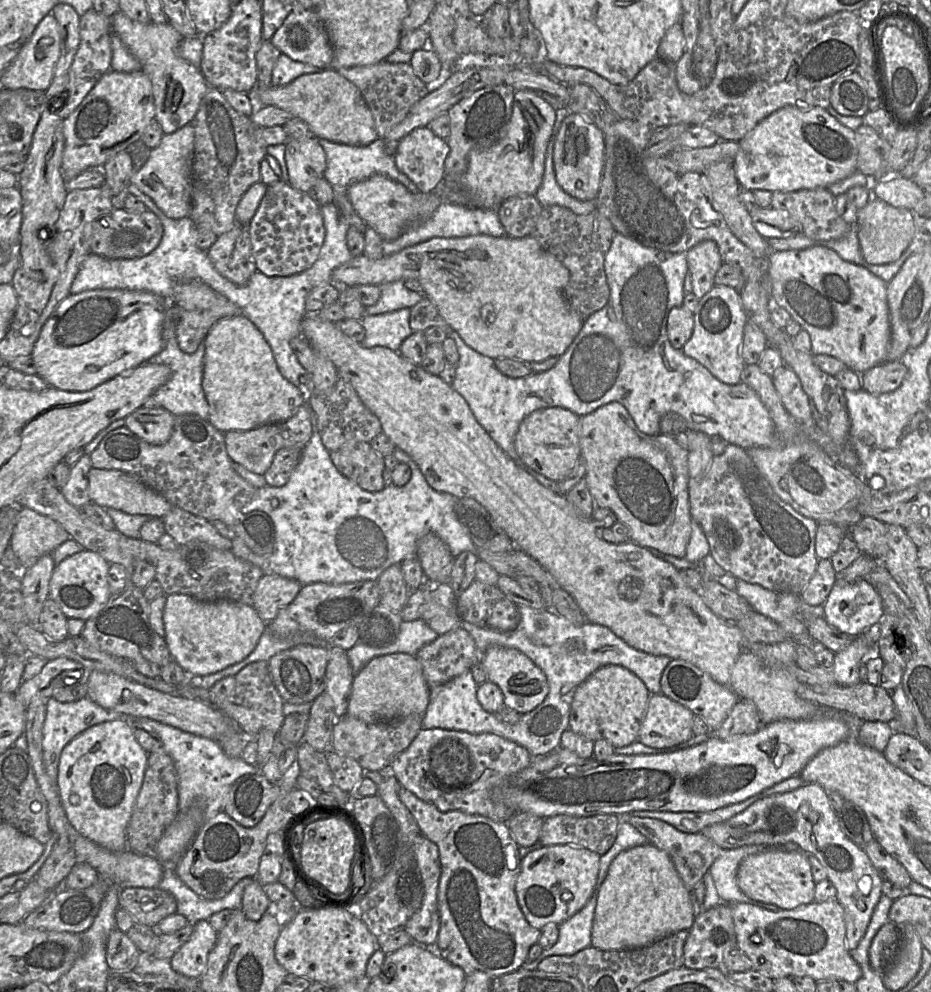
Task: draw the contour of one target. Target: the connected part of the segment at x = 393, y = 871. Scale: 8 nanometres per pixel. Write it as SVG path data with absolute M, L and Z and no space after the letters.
M390 771L384 774L383 781L378 785L377 795L390 810L398 826L397 843L391 866L379 881L374 882L372 878L369 892L359 903L362 911L361 920L376 938L404 929L408 920L421 907L424 898L423 882L415 856L415 843L421 831L399 798L399 786L400 783Z

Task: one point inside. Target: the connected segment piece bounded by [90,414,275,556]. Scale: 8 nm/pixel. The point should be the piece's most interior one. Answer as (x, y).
(192, 470)

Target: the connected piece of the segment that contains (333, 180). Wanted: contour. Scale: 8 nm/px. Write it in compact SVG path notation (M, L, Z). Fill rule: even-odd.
M377 138L367 146L349 146L337 144L325 139L319 139L320 146L326 154L327 167L324 178L334 188L335 186L348 189L351 185L365 180L373 175L382 175L403 184L411 193L420 192L417 186L395 165L394 157L388 155L385 148L385 142Z

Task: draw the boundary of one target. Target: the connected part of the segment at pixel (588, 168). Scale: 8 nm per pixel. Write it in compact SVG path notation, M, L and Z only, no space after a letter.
M569 113L561 124L554 146L553 164L558 185L578 200L595 200L600 190L604 154L603 132L583 115Z

